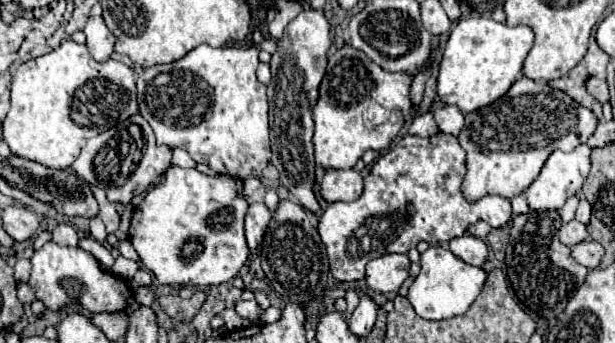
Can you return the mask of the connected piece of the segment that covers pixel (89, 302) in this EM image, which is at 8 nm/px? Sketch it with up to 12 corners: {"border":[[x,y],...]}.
{"border":[[47,242],[29,286],[49,310],[125,310],[123,278],[93,254]]}

